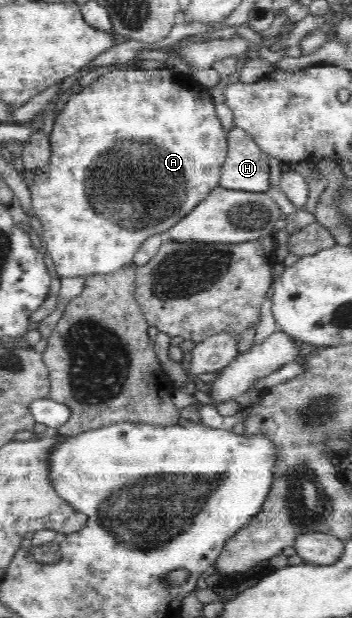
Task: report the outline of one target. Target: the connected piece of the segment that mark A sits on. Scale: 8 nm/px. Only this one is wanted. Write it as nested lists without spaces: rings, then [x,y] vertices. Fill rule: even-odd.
[[[164,67],[160,70],[146,71],[128,69],[126,71],[114,71],[108,75],[102,75],[94,83],[83,88],[76,88],[68,98],[60,114],[55,117],[52,134],[49,137],[51,146],[51,160],[49,164],[41,168],[25,169],[19,167],[23,181],[30,190],[32,202],[32,215],[42,225],[42,239],[46,241],[48,252],[55,269],[60,277],[77,277],[101,275],[116,271],[122,266],[133,261],[137,249],[152,235],[167,232],[170,227],[178,223],[187,212],[192,211],[200,201],[210,195],[219,186],[222,164],[227,160],[227,133],[214,110],[214,100],[210,91],[189,73],[173,73]]]

